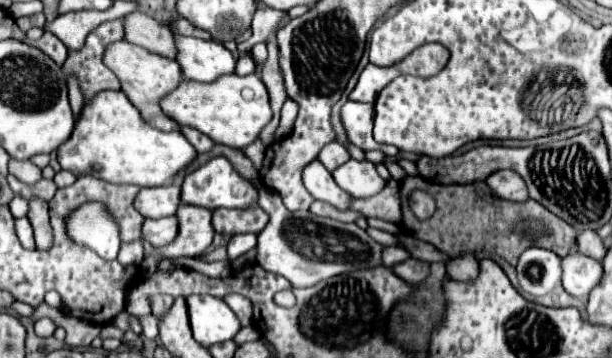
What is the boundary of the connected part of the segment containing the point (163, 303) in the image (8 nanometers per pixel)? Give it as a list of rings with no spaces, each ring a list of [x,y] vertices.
[[[159,295],[157,299],[153,299],[153,315],[157,315],[157,317],[163,317],[169,309],[171,309],[171,305],[173,305],[173,297],[169,297],[169,295]]]

